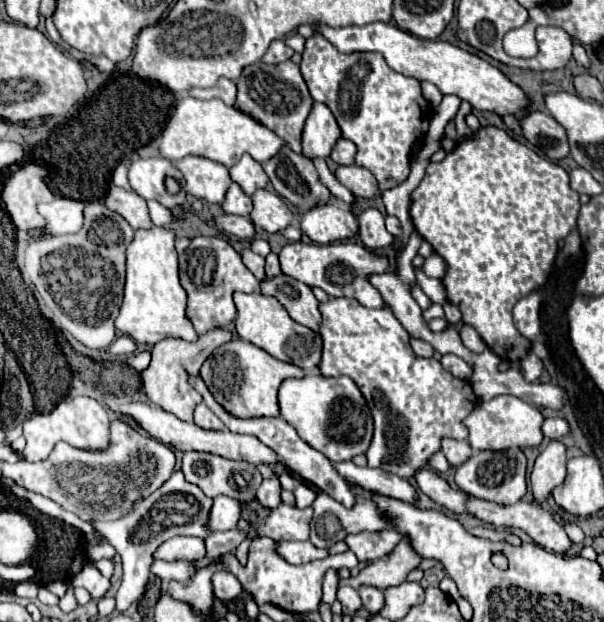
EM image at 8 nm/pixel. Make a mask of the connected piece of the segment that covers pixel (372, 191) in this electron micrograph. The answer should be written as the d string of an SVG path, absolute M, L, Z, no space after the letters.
M348 165L348 167L338 167L336 179L346 185L356 197L362 199L374 199L380 195L380 187L376 177L358 165Z

